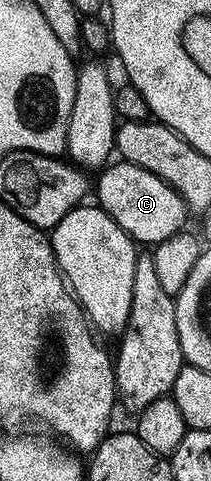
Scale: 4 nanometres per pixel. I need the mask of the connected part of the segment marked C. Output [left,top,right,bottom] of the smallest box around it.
[94,161,189,243]

